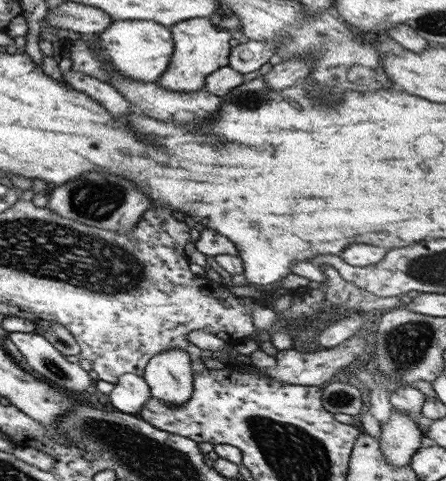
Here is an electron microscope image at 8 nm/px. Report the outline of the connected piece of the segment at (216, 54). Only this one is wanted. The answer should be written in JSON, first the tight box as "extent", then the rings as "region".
{"extent":[157,18,230,93],"region":[[[191,18],[169,25],[172,41],[172,54],[165,71],[157,78],[159,87],[167,91],[191,93],[203,89],[203,80],[215,69],[225,67],[229,59],[230,32],[218,28],[211,19]]]}

